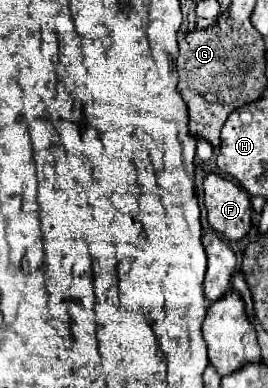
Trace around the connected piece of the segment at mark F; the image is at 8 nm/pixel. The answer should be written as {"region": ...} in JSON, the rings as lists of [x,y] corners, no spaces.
{"region":[[[215,173],[205,177],[205,207],[209,225],[229,241],[239,241],[251,231],[251,197],[249,193]]]}

